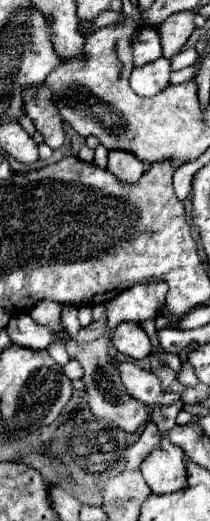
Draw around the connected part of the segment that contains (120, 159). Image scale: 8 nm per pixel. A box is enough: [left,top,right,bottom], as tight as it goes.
[107,149,145,183]

